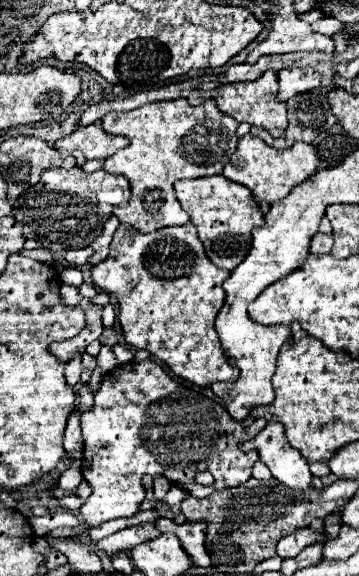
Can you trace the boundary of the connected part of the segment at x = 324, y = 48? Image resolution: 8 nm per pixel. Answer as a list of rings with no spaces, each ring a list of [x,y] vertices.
[[[271,16],[271,30],[263,42],[259,42],[253,52],[247,56],[247,62],[255,62],[261,54],[285,54],[285,52],[297,52],[297,50],[319,50],[331,56],[335,52],[335,44],[329,36],[321,36],[311,30],[311,26],[291,16]]]

